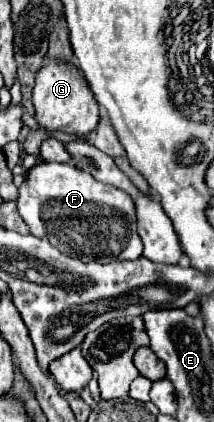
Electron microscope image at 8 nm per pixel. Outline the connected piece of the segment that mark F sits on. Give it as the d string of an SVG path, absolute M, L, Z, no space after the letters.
M45 139L39 153L43 161L29 169L17 197L19 215L29 225L31 235L45 237L53 247L63 251L63 255L79 257L83 263L133 261L141 257L143 245L137 235L137 217L131 197L69 165L71 157L57 139Z

